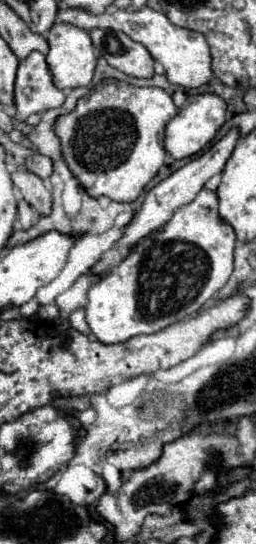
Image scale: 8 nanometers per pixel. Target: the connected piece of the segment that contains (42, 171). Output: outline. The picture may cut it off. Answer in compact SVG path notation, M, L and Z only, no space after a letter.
M33 153L31 157L25 159L25 169L29 173L35 173L41 179L47 179L51 175L51 171L53 171L53 163L51 163L49 157L45 157L41 153Z

